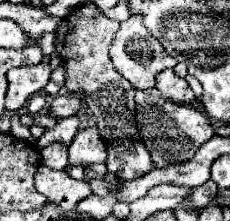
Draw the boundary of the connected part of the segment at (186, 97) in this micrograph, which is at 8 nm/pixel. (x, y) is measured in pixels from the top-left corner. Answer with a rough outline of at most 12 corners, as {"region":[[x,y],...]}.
{"region":[[174,69],[158,73],[156,89],[168,99],[192,105],[194,93]]}

